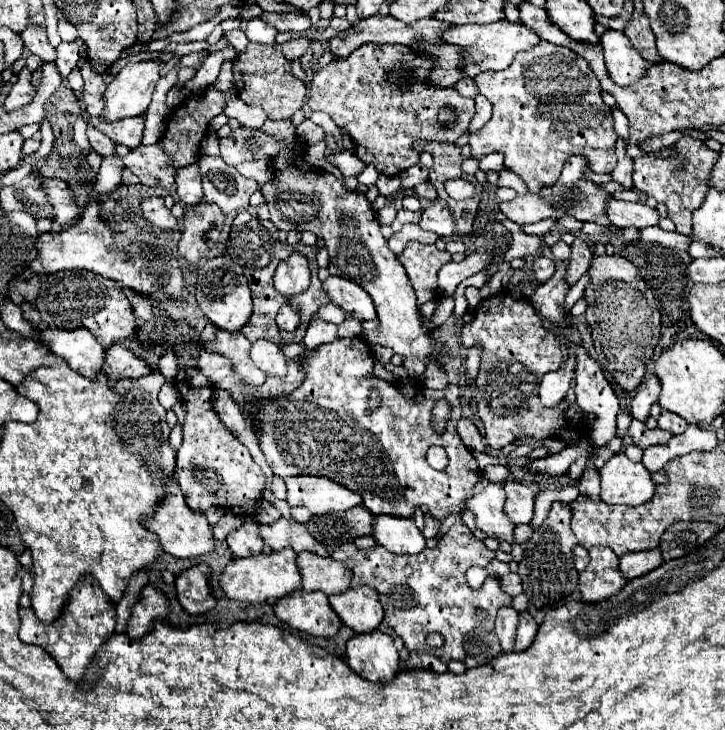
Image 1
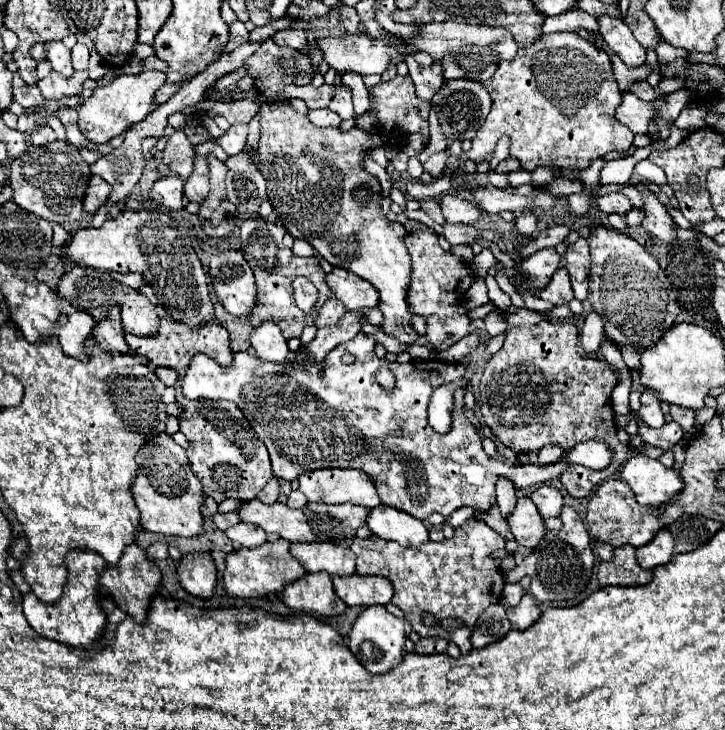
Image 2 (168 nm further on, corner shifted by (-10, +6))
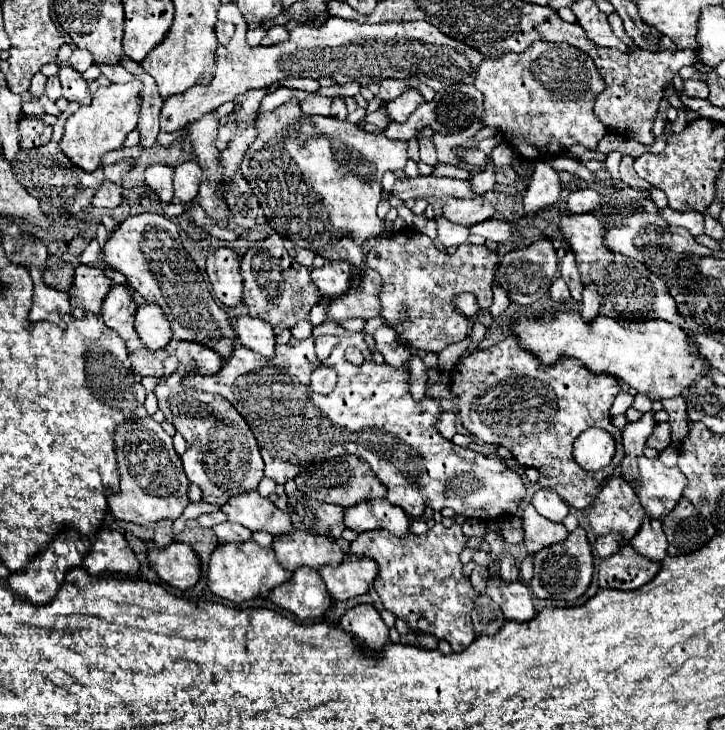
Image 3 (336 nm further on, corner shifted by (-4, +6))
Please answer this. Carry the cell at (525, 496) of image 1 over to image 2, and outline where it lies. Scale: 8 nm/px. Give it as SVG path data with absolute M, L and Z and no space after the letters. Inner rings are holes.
M549 485L537 487L537 489L529 495L529 499L537 505L539 513L541 513L545 519L547 519L547 517L559 517L561 507L563 507L563 503L565 503L561 491L555 489L555 487L549 487Z

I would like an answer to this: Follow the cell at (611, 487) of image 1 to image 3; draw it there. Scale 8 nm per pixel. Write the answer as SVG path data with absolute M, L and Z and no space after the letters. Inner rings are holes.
M639 459L641 481L637 483L637 497L649 517L661 519L683 497L687 477L679 467L667 467L661 459Z

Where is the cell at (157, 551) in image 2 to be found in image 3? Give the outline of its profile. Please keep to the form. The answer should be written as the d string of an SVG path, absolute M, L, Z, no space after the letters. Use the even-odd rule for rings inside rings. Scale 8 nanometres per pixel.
M165 521L165 523L157 523L155 525L155 537L153 543L157 543L159 547L165 547L173 541L173 523Z

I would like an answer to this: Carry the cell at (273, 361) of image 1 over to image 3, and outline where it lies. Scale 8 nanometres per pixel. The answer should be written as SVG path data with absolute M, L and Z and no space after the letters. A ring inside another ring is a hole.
M243 315L243 317L237 319L235 331L237 331L243 347L257 351L263 357L273 357L273 353L275 353L275 333L273 333L269 323L265 323L263 319Z

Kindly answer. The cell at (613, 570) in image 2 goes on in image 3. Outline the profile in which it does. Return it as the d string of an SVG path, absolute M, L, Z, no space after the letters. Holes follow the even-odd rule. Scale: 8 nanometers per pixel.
M625 545L619 553L607 557L599 565L599 585L609 589L639 589L649 583L661 569L661 563L653 563L643 555L637 555L631 545Z

